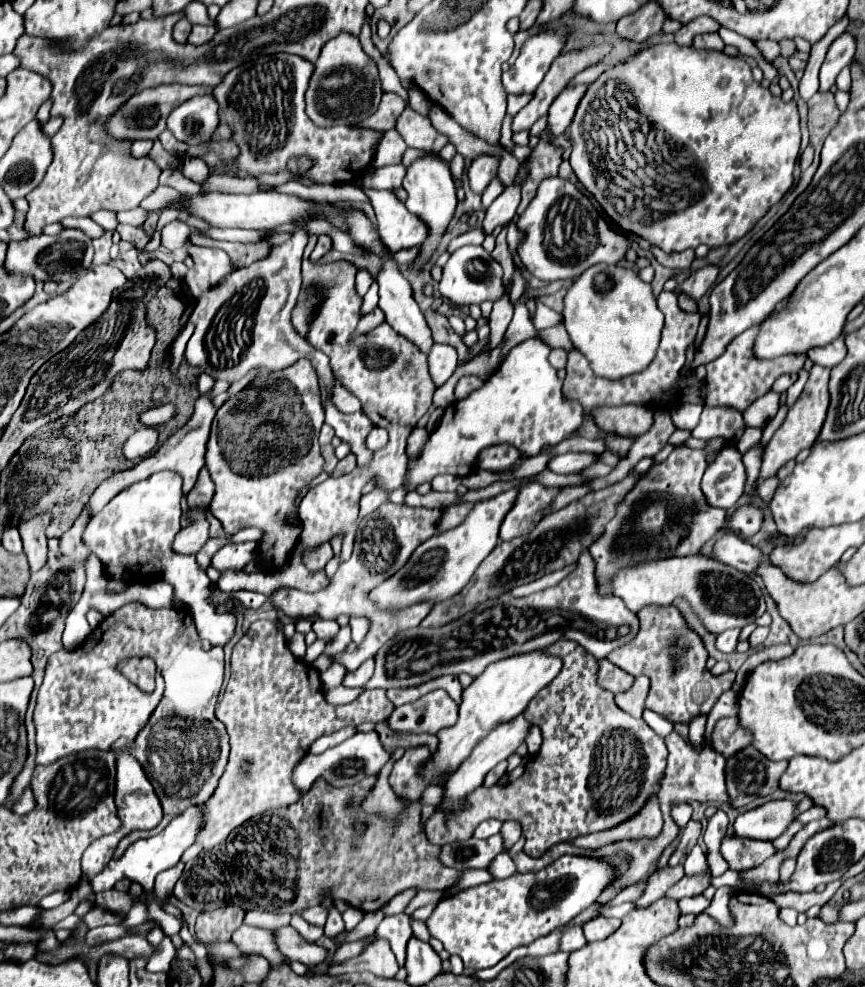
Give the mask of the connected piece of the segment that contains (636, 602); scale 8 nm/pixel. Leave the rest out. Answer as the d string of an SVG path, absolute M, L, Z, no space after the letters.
M688 555L676 559L662 559L660 563L642 563L640 567L626 567L624 571L620 571L620 575L616 575L612 585L614 595L624 599L626 607L636 613L642 607L668 606L669 601L676 597L684 597L700 619L700 623L714 635L726 629L742 629L754 619L757 626L770 626L772 622L769 613L764 613L766 599L762 587L750 575L708 557Z

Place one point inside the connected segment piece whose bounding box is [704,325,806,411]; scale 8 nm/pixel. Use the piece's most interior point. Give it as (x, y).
(737, 377)

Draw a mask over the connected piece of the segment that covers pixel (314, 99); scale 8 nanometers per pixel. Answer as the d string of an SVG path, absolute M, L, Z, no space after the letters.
M338 35L330 39L314 65L314 75L306 91L306 113L318 127L350 125L368 119L380 105L382 89L376 63L362 51L358 37Z

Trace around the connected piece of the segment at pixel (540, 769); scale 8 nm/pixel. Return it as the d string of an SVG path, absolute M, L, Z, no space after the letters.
M560 639L550 647L544 647L546 655L556 655L562 659L562 669L556 679L544 687L526 707L526 721L536 723L542 729L542 747L536 757L530 757L520 779L500 787L480 787L476 795L472 795L472 807L452 819L452 823L444 823L444 815L432 815L426 821L426 837L434 845L446 845L454 841L466 841L472 837L478 823L484 819L520 819L522 835L526 837L524 851L540 851L540 855L560 841L572 841L580 835L588 835L594 831L602 831L614 827L634 815L648 795L658 791L658 783L664 775L666 767L666 745L664 739L658 737L644 719L634 719L624 713L616 703L610 691L604 691L596 685L596 657L590 655L576 641Z

